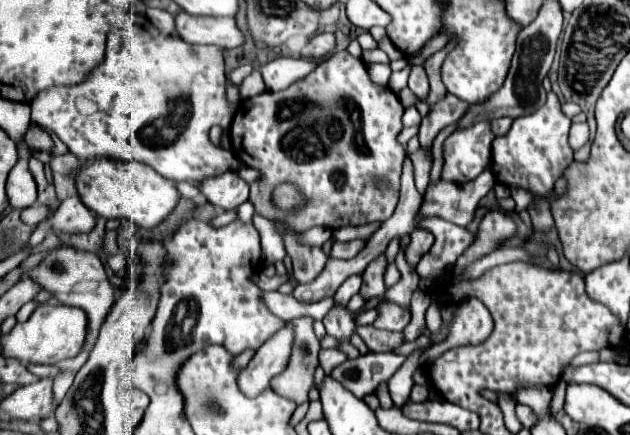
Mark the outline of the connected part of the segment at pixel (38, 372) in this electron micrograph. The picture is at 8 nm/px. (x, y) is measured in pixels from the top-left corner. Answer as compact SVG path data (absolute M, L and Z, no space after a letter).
M26 364L26 368L34 374L34 376L52 376L52 378L56 378L56 372L58 372L58 368L56 366L34 366L34 364Z

